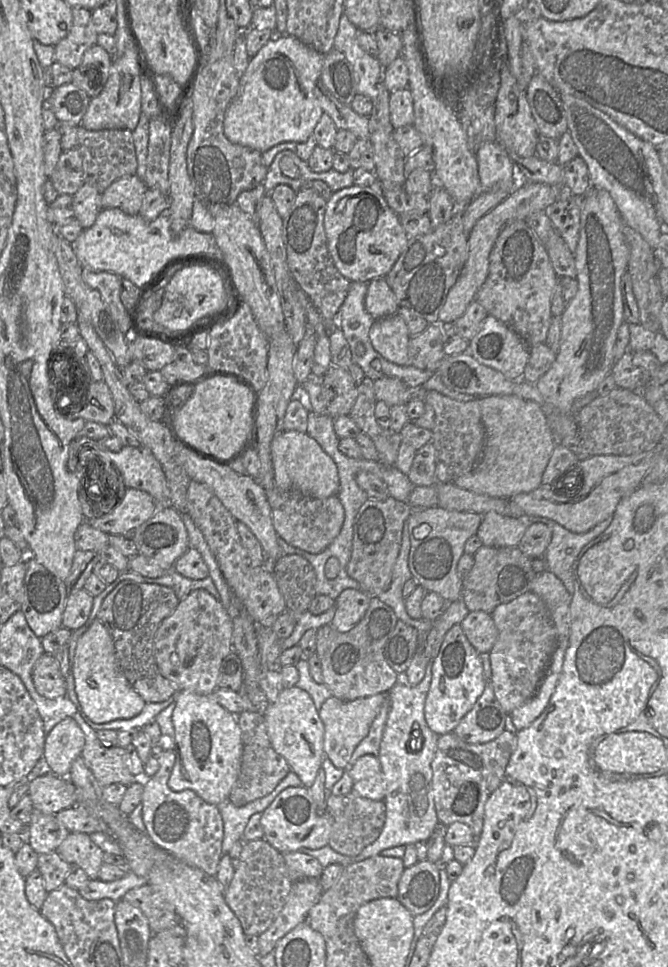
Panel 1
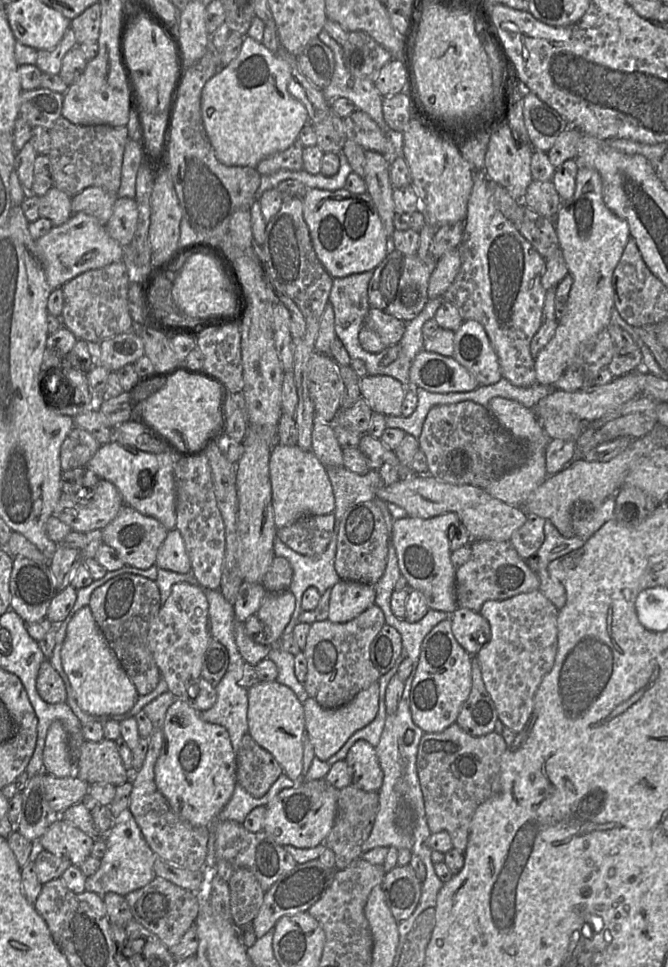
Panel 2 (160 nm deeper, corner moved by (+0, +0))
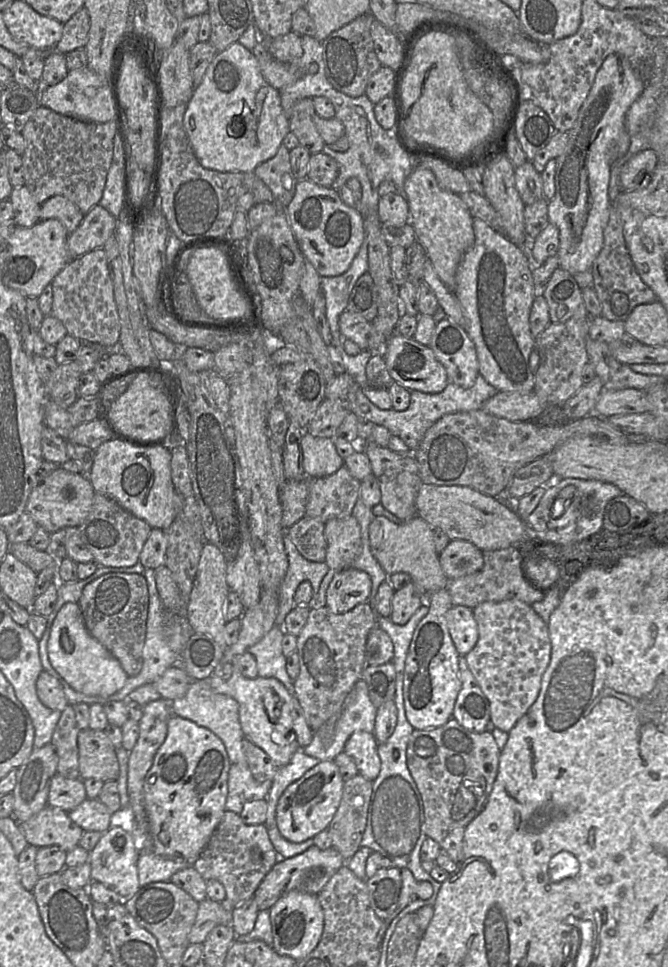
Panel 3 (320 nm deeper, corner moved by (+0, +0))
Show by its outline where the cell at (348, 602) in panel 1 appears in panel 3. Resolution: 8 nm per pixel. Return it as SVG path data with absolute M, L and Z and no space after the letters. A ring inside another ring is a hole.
M356 568L335 573L326 591L326 607L334 614L345 613L369 601L372 582L369 575Z

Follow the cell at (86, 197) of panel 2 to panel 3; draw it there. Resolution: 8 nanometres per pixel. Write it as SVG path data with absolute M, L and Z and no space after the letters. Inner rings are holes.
M55 196L45 200L40 206L39 220L59 220L68 233L72 233L80 225L85 214L75 203L63 196Z

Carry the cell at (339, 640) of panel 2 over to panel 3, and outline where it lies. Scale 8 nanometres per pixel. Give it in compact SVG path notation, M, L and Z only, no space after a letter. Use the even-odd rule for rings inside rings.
M369 602L342 614L334 614L327 607L310 609L307 622L297 636L300 671L294 680L294 690L313 731L340 713L345 698L360 679L367 666L367 639L372 629L378 626L377 616Z

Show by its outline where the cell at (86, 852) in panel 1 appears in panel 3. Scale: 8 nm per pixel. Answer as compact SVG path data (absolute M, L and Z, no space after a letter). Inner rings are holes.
M48 804L19 826L28 845L37 848L58 846L65 852L79 844L84 832L71 820L68 812Z

